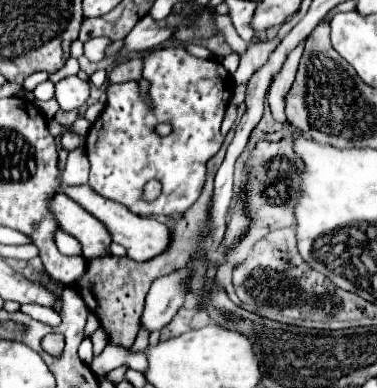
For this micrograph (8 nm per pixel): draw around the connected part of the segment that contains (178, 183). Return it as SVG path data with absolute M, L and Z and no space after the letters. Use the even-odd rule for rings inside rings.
M157 47L143 55L143 79L151 83L149 95L153 97L153 109L145 105L139 95L139 83L127 81L107 87L107 107L91 125L87 135L87 157L91 161L89 185L105 199L123 203L135 215L181 215L191 207L201 195L205 183L205 165L221 149L223 137L219 133L225 109L231 101L235 87L233 77L215 59L199 59L191 55L185 47ZM157 123L169 123L173 131L167 137L155 133ZM151 179L161 181L163 193L157 201L143 201L143 185Z

